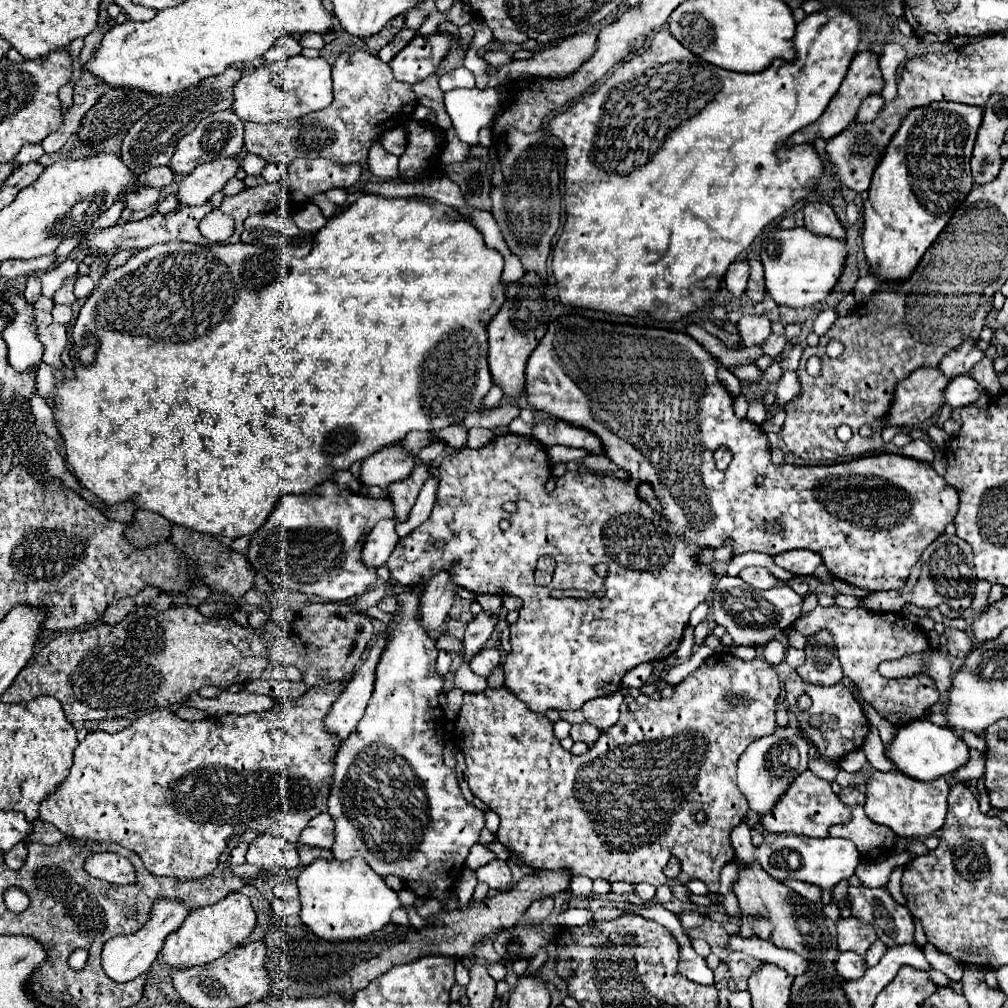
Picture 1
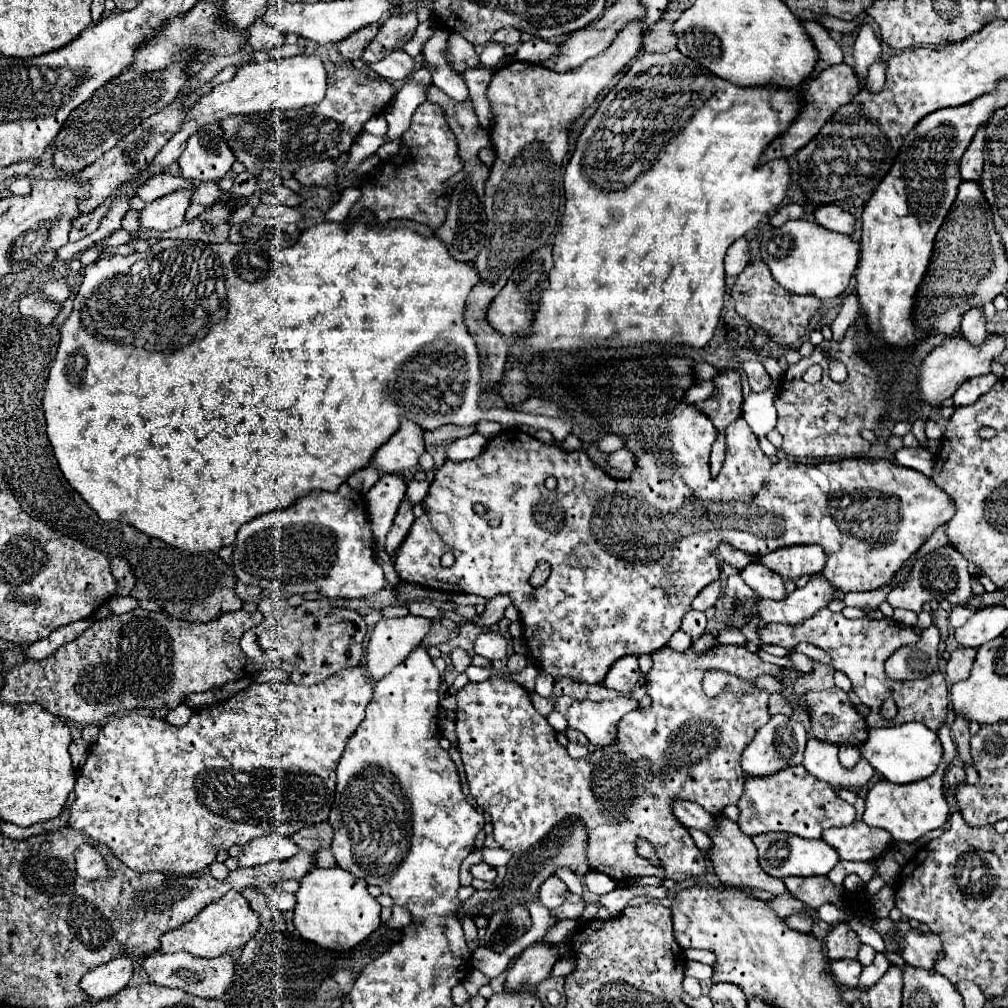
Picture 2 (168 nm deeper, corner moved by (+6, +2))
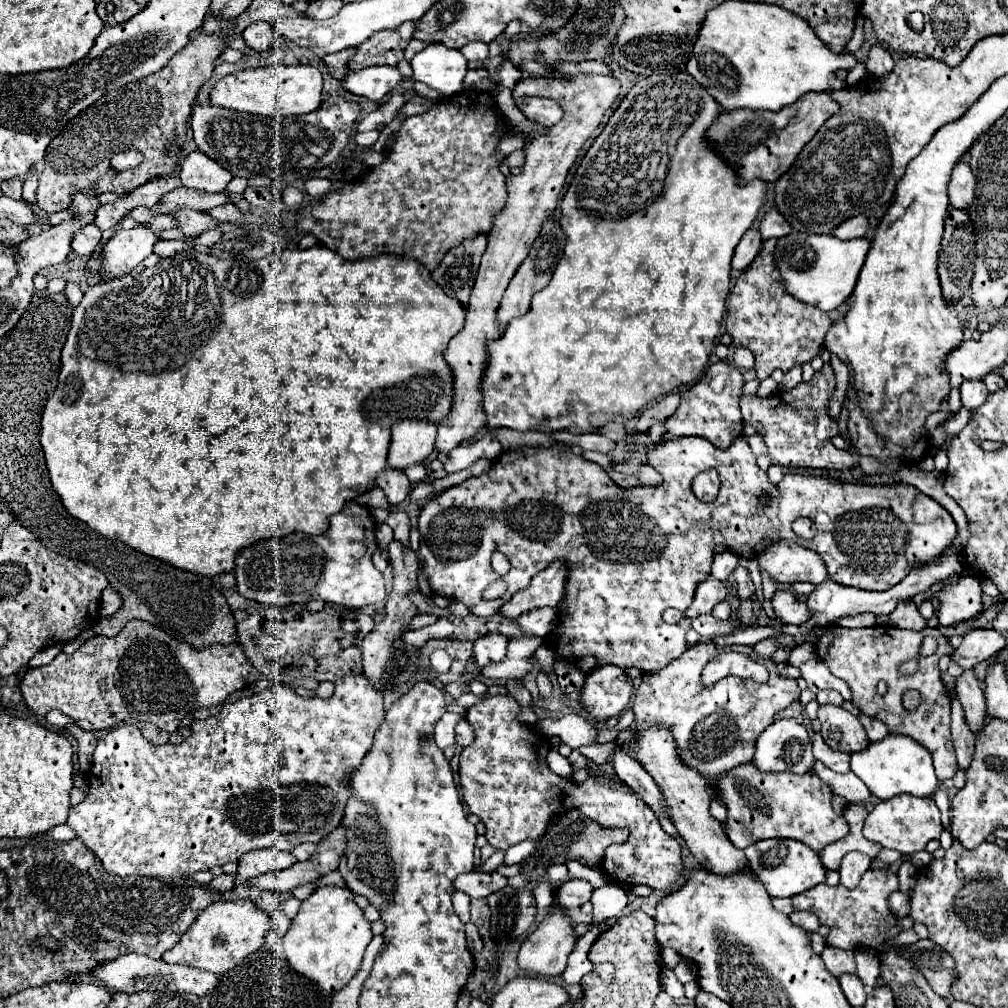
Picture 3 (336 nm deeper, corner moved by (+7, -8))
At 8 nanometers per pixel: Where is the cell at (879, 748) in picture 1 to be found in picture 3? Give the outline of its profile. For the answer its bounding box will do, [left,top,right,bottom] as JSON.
[812,761,870,803]

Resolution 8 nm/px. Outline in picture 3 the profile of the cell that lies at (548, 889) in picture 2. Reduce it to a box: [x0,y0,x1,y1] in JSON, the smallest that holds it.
[556,879,594,909]

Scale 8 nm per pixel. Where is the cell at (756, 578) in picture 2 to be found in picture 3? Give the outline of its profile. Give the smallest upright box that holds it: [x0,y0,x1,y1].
[772,591,808,625]

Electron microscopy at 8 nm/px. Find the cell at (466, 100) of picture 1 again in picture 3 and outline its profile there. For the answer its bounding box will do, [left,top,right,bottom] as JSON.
[410,43,468,97]

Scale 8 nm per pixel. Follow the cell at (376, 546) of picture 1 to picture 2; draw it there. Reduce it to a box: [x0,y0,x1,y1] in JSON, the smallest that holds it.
[365,475,407,549]

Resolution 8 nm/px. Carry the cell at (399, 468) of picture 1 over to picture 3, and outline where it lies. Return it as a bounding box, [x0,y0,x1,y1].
[388,419,438,469]

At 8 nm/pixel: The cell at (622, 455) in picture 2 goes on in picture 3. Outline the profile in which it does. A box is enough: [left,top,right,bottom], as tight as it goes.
[636,465,662,485]

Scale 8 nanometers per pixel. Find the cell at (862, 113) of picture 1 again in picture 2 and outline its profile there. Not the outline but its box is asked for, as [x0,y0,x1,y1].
[865,61,887,93]

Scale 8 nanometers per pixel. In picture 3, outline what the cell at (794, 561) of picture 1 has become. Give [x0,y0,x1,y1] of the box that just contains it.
[758,539,826,583]

